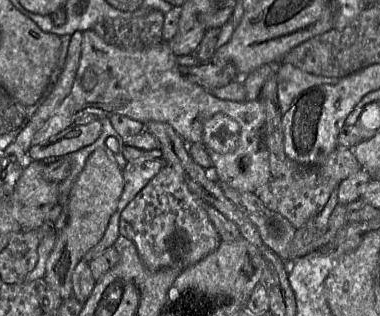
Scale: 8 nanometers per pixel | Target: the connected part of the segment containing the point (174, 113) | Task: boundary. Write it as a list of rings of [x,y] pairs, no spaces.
[[[93,30],[84,31],[81,57],[71,91],[35,133],[31,146],[45,142],[84,115],[96,115],[100,119],[119,114],[143,124],[150,121],[166,122],[187,144],[204,145],[213,163],[210,173],[220,184],[226,184],[238,191],[254,193],[272,178],[269,152],[264,141],[263,105],[259,100],[235,102],[215,97],[211,91],[184,78],[176,59],[177,56],[165,41],[144,49],[124,49],[107,44]]]

